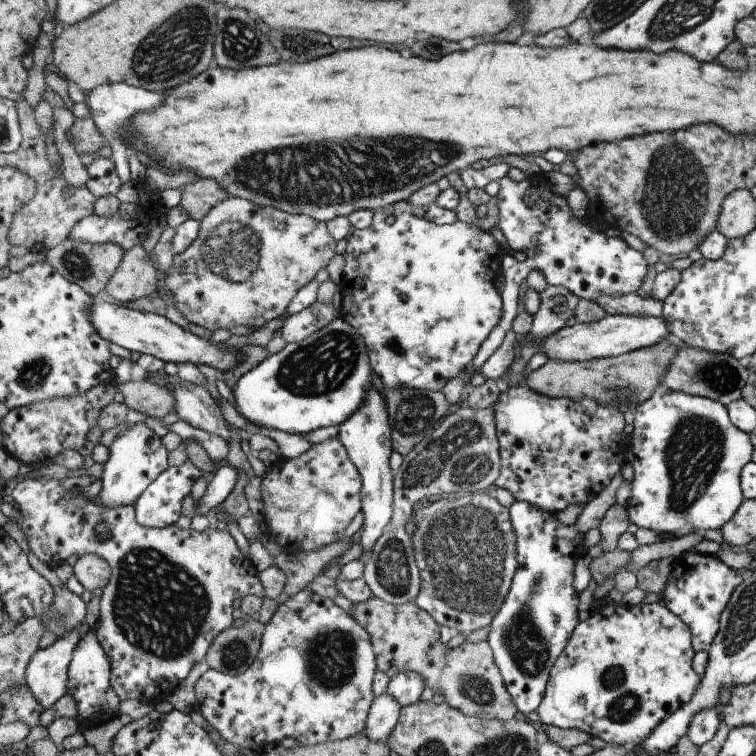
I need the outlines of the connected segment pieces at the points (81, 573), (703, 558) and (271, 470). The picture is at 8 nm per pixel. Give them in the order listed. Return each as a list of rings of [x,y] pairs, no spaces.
[[[86,554],[74,564],[74,574],[80,584],[90,592],[104,589],[112,578],[111,563],[98,554]]]
[[[685,551],[675,557],[660,594],[661,602],[688,626],[690,645],[695,653],[709,650],[718,629],[721,611],[725,608],[734,588],[742,582],[746,572],[747,569],[730,569],[716,556],[696,551]]]
[[[336,435],[316,444],[297,458],[282,458],[267,468],[260,487],[266,532],[288,552],[316,551],[338,543],[345,536],[347,526],[362,512],[362,488],[364,482],[358,466],[355,466],[347,447]]]

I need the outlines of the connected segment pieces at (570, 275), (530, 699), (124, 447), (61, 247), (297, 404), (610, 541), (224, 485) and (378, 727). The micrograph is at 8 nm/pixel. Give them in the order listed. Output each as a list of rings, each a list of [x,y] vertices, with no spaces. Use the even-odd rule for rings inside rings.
[[[540,171],[519,182],[505,177],[500,183],[502,187],[498,196],[499,229],[512,252],[523,252],[526,258],[523,262],[518,262],[514,256],[507,253],[503,256],[503,318],[489,334],[489,338],[481,344],[479,354],[471,360],[473,374],[480,371],[488,358],[503,344],[520,307],[517,289],[529,276],[529,272],[539,270],[547,285],[564,288],[578,300],[585,299],[595,303],[603,295],[620,297],[635,293],[647,274],[647,262],[643,253],[630,248],[621,237],[611,237],[603,231],[592,230],[582,219],[575,218],[571,214],[567,199],[547,186],[545,173]],[[533,198],[539,210],[531,210]]]
[[[515,500],[510,506],[510,515],[518,536],[518,572],[515,573],[510,593],[505,604],[490,624],[488,641],[494,650],[495,662],[498,663],[507,690],[510,690],[518,709],[525,715],[537,711],[546,696],[547,679],[555,659],[567,644],[577,621],[577,593],[573,590],[573,564],[581,557],[577,548],[583,542],[584,535],[574,525],[561,524],[551,512],[547,512],[535,503]]]
[[[134,418],[133,426],[110,445],[110,457],[104,464],[100,503],[116,509],[134,505],[137,499],[169,468],[169,450],[161,442],[162,430],[144,418]]]
[[[67,238],[55,248],[46,251],[47,260],[56,271],[59,271],[68,281],[83,287],[92,297],[99,296],[100,292],[110,283],[111,278],[122,265],[122,258],[126,250],[119,244],[93,244]]]
[[[343,316],[311,336],[287,346],[245,373],[234,388],[236,409],[259,427],[305,435],[325,426],[340,426],[365,404],[371,390],[374,369],[366,339]]]
[[[615,503],[607,508],[596,527],[601,534],[598,545],[601,546],[603,552],[609,552],[618,546],[618,538],[626,531],[629,523],[624,506]]]
[[[223,464],[207,486],[204,496],[198,500],[199,504],[193,506],[194,514],[205,515],[213,508],[222,505],[235,490],[237,482],[239,482],[239,469]]]
[[[388,692],[376,697],[364,732],[372,741],[387,741],[399,724],[402,707],[402,704]]]

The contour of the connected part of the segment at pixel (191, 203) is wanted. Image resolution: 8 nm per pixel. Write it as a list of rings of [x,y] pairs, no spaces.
[[[197,179],[182,189],[179,208],[189,218],[202,221],[229,194],[215,179]]]

